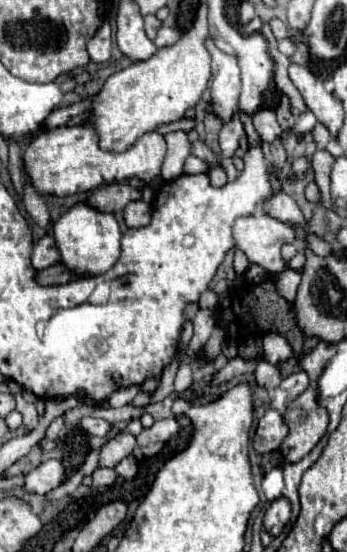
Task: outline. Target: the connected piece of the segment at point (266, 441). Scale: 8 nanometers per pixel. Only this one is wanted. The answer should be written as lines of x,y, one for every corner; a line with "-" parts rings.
269,408
257,422
257,430
255,430
255,436
253,436
253,448
257,454
267,454
267,452
273,452
281,446
283,438
287,436
287,426
283,422
283,416

